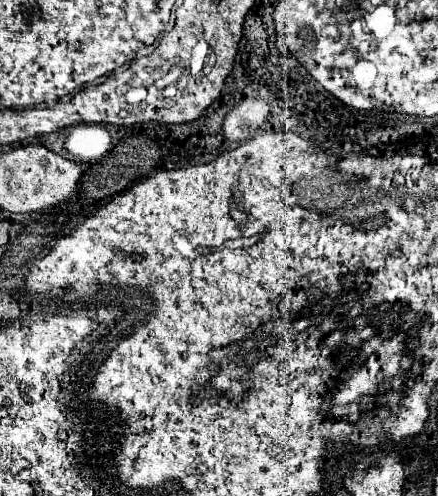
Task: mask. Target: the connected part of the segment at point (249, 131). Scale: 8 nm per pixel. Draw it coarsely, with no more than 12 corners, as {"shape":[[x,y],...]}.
{"shape":[[241,100],[223,118],[223,136],[245,142],[269,120],[271,104]]}

